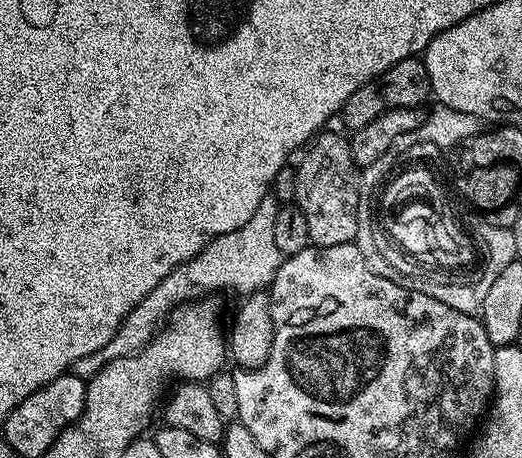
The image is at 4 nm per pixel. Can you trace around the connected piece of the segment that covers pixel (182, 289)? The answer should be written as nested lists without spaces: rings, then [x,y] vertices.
[[[267,195],[261,206],[257,206],[257,214],[253,214],[253,218],[245,222],[245,226],[213,238],[213,242],[209,242],[205,250],[161,278],[161,282],[157,282],[157,286],[128,314],[125,322],[121,322],[117,334],[113,334],[113,338],[109,338],[109,342],[105,342],[101,350],[76,362],[74,376],[85,381],[92,380],[109,362],[140,352],[181,304],[202,301],[210,297],[207,296],[210,292],[223,292],[226,288],[232,288],[238,294],[270,289],[273,278],[285,259],[277,250],[277,241],[273,235],[280,207],[274,196]]]

